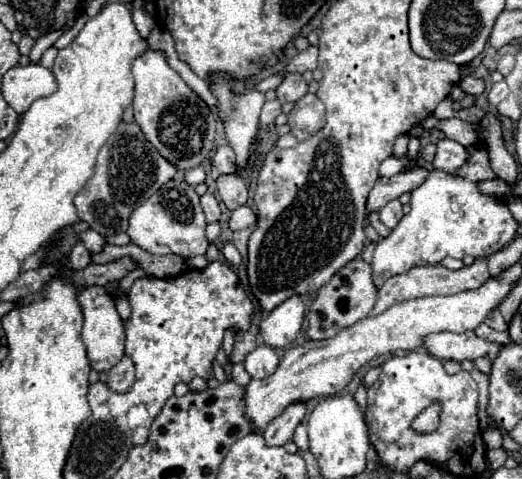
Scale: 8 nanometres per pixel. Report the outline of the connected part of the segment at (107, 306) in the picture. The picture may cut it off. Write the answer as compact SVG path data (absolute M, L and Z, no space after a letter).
M92 286L92 288L84 288L78 294L82 312L84 312L84 326L82 326L82 340L86 344L86 352L90 358L90 366L98 372L106 372L110 370L116 362L122 360L124 356L124 342L126 342L126 334L124 334L124 322L116 310L116 302L112 298L112 294L104 288L104 286Z

